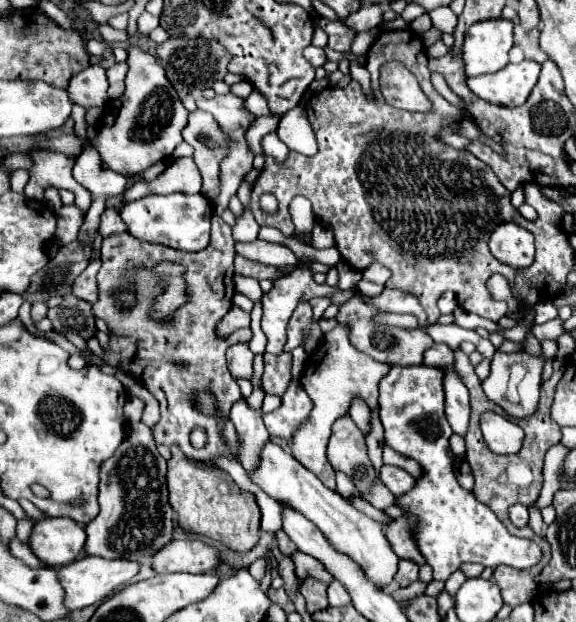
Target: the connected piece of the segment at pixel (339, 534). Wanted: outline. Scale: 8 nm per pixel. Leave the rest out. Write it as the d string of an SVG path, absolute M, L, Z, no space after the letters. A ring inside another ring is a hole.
M268 442L262 450L262 460L258 470L252 474L252 482L258 484L266 494L272 498L286 502L294 510L302 512L312 520L324 536L328 536L328 542L336 548L336 552L344 552L348 558L352 558L364 572L364 576L376 584L380 590L386 588L396 574L398 568L398 556L392 550L390 542L386 540L382 526L368 518L366 514L358 512L346 498L342 498L336 490L328 490L310 470L306 470L290 452L280 448L274 442Z

